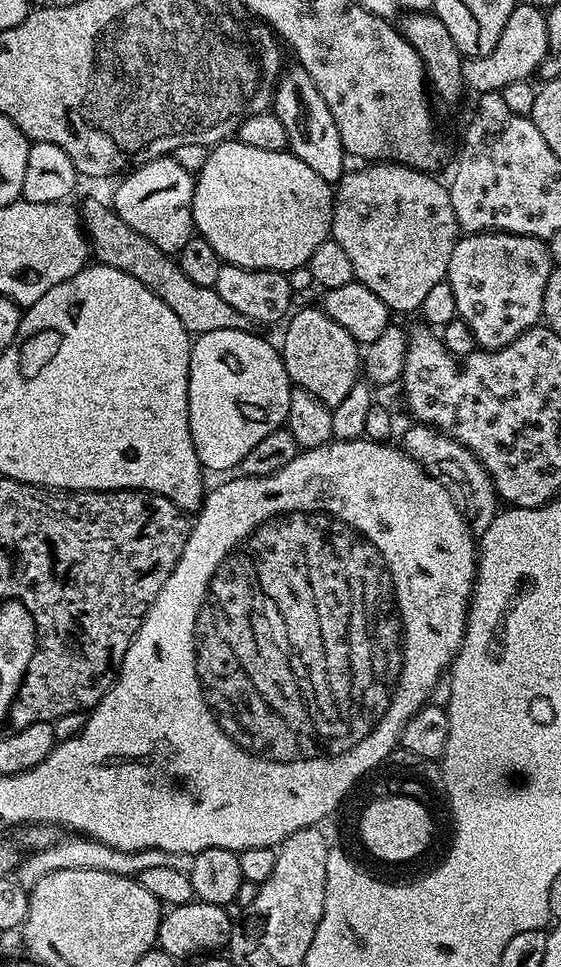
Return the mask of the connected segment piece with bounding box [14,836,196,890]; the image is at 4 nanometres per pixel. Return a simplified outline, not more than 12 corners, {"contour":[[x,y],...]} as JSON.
{"contour":[[88,837],[58,840],[27,855],[14,873],[30,890],[60,869],[137,877],[173,867],[188,874],[195,853],[126,852]]}

